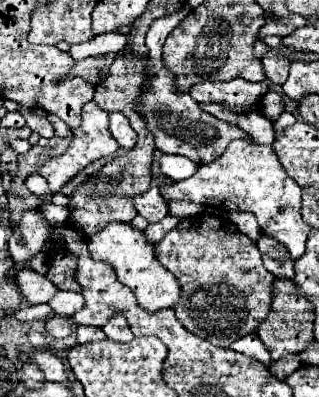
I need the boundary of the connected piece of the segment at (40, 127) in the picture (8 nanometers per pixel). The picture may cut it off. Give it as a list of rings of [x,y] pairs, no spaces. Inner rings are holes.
[[[19,106],[17,112],[27,120],[27,126],[29,126],[33,132],[37,132],[37,134],[43,136],[43,138],[53,138],[53,126],[51,126],[51,122],[45,120],[45,118],[41,118],[41,116],[35,116],[35,114],[33,114],[33,108]]]

